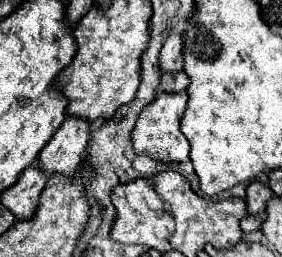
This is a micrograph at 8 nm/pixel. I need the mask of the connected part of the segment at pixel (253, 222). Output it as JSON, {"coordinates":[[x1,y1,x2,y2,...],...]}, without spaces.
{"coordinates":[[262,211,262,213,258,213,258,215,246,215,246,217,240,221,240,227,242,227,242,231,244,231,244,233,258,231,258,229,260,229,260,225,264,223,264,219,266,219,266,213,264,213,264,211]]}

